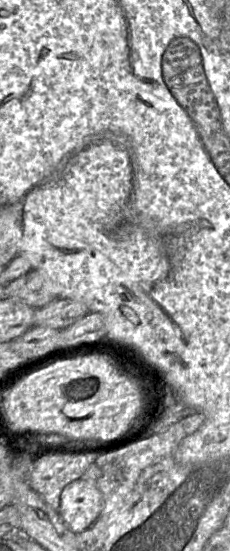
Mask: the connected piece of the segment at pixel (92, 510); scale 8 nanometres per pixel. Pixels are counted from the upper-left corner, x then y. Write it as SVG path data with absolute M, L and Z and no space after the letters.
M84 478L66 485L61 493L58 513L75 534L89 527L103 509L103 496L96 485Z

